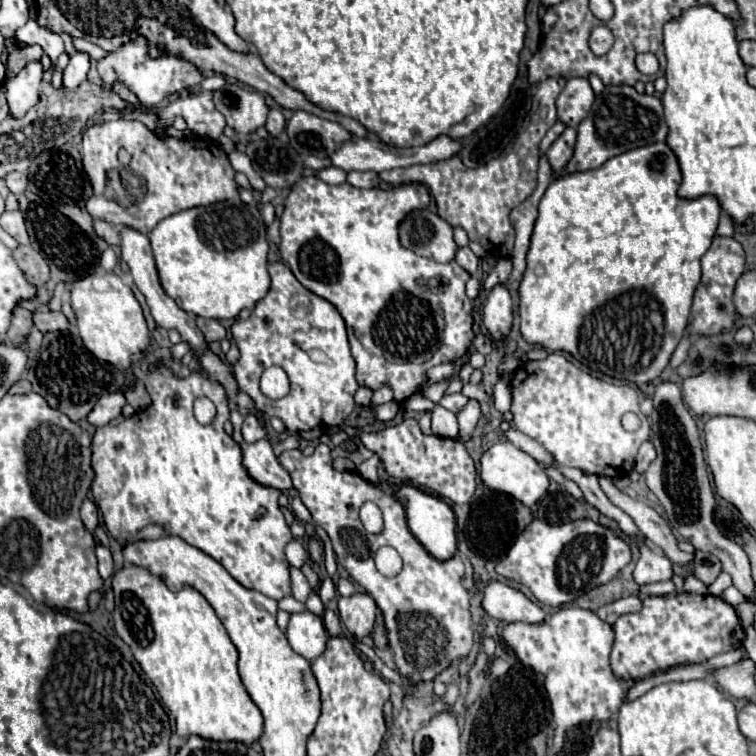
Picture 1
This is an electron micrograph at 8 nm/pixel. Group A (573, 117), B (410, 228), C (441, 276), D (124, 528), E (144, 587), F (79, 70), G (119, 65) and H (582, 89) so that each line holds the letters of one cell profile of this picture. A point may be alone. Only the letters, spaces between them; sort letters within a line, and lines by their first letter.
A H
B
C
D
E
F
G

